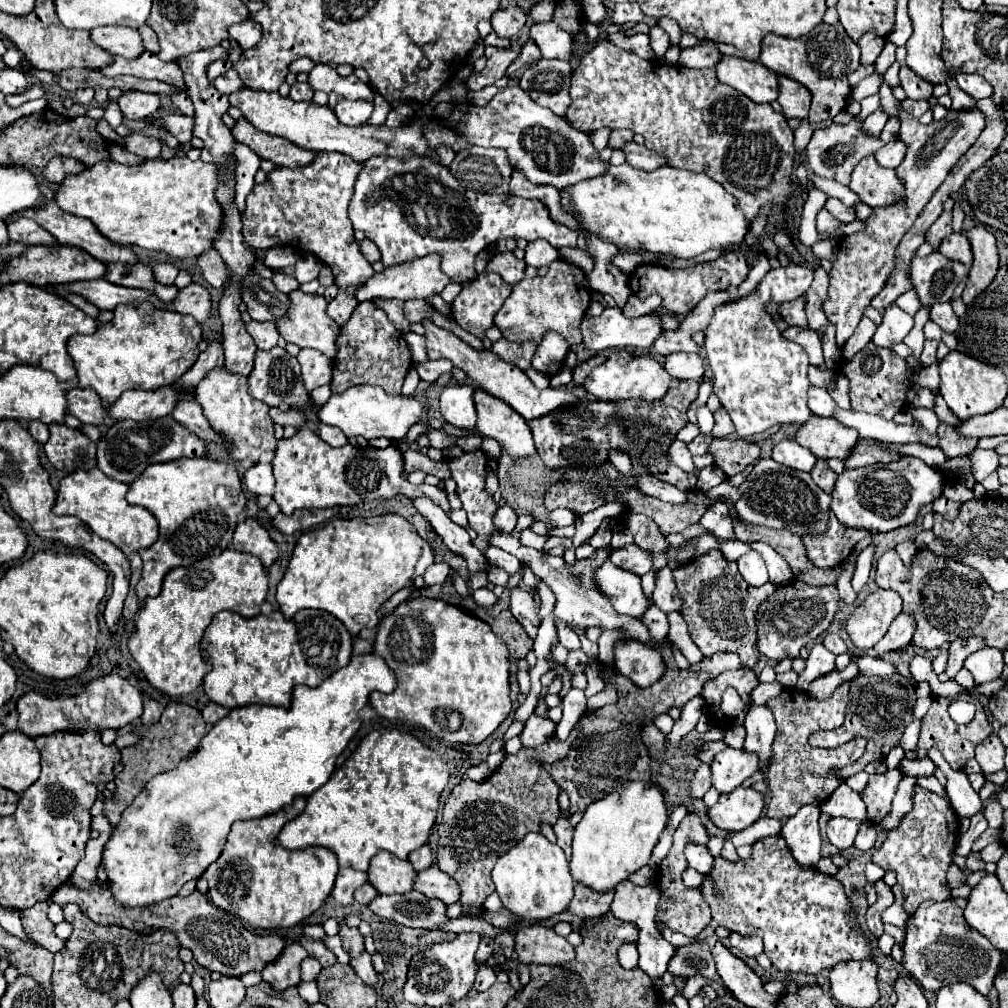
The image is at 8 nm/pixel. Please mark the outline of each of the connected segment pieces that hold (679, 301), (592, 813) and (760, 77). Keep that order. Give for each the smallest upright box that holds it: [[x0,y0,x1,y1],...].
[[629,251,747,315],[569,781,667,893],[715,55,777,103]]

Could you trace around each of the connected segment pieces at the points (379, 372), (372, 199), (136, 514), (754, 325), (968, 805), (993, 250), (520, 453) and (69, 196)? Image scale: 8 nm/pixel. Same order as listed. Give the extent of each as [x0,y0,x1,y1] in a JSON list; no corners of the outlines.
[[331,301,411,395],[349,155,579,283],[53,467,159,621],[705,265,813,437],[927,747,983,817],[961,227,999,305],[475,389,537,459],[57,157,239,257]]

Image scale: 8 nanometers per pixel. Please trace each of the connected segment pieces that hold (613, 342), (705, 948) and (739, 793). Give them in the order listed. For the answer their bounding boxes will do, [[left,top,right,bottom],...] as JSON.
[[581,307,661,353],[669,935,721,983],[707,787,765,831]]

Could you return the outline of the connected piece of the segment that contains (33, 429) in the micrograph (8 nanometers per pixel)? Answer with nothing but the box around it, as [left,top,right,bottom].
[29,421,49,443]

